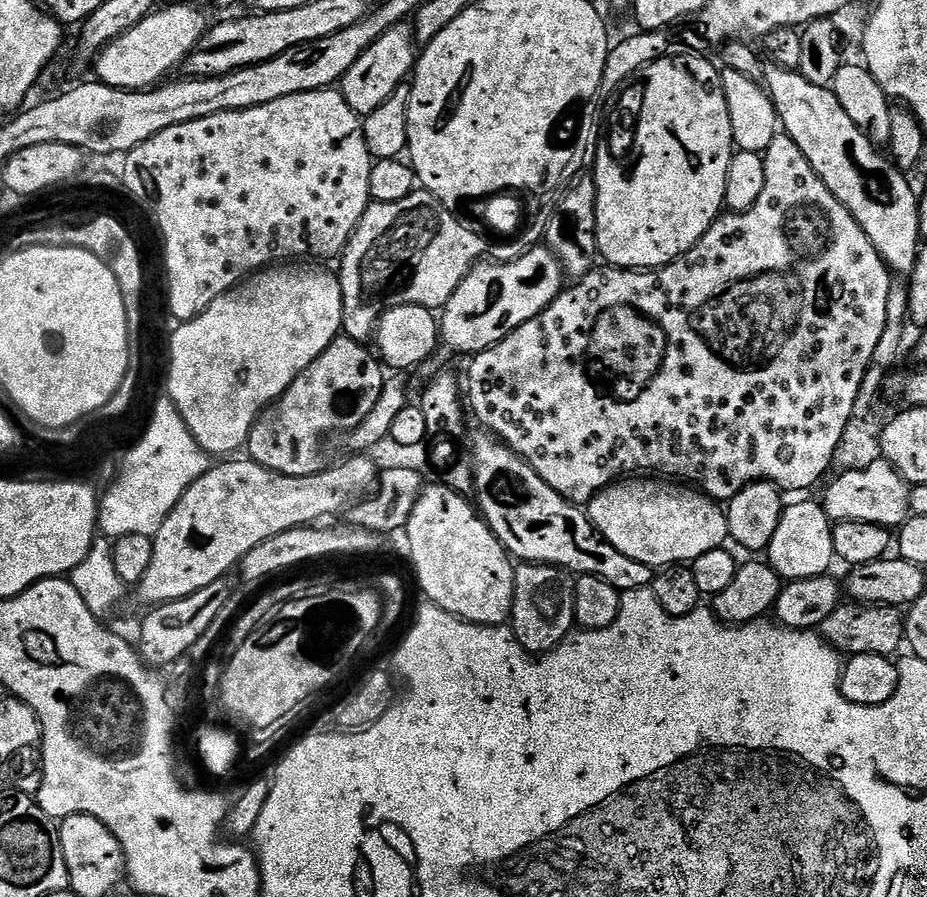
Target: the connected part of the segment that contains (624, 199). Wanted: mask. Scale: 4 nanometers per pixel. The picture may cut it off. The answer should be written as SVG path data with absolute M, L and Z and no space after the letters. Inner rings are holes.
M700 54L687 56L667 56L661 60L655 60L647 64L642 73L642 83L646 99L644 100L644 124L640 124L640 144L636 144L636 164L624 172L624 168L616 168L616 164L608 164L604 156L594 156L594 179L598 190L598 202L596 203L596 251L602 257L605 265L613 268L631 268L633 270L651 270L664 268L670 262L674 262L682 254L689 252L696 243L710 230L716 217L721 215L724 208L724 195L726 194L726 173L730 170L734 145L734 130L730 126L730 110L726 106L726 94L722 90L720 81L721 69Z

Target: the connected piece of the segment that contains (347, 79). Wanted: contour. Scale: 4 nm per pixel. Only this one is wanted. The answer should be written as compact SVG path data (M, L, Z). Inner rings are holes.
M407 23L397 24L386 34L382 34L382 38L378 38L374 46L370 46L366 54L362 54L358 62L354 62L354 66L350 66L350 70L346 70L338 91L346 98L350 110L354 110L362 118L374 114L374 110L378 110L378 106L382 106L382 102L386 102L386 98L394 95L397 88L409 79L417 59L418 44L414 39L413 29Z

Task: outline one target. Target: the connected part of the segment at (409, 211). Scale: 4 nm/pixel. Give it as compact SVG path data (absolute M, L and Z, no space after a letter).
M423 190L411 192L402 202L369 203L366 214L358 222L350 242L339 257L338 275L342 286L344 307L343 335L361 342L373 339L376 325L389 308L403 304L423 304L443 309L444 304L458 290L469 272L485 259L488 240L467 231L454 221L450 208Z

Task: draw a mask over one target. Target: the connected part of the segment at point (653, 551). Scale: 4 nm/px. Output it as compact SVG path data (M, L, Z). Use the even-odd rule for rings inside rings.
M621 478L592 497L586 505L586 511L600 537L610 542L614 550L626 554L626 558L634 558L634 562L648 564L654 570L687 565L702 554L710 554L710 550L725 547L729 539L728 518L725 509L717 501L695 487L669 482L664 478Z

